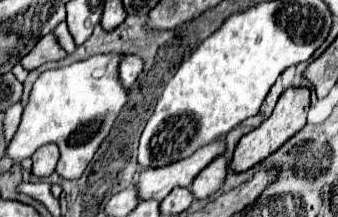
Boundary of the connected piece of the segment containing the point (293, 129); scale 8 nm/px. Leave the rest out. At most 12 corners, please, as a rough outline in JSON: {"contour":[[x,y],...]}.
{"contour":[[287,88],[273,114],[239,140],[243,172],[305,126],[311,90]]}

